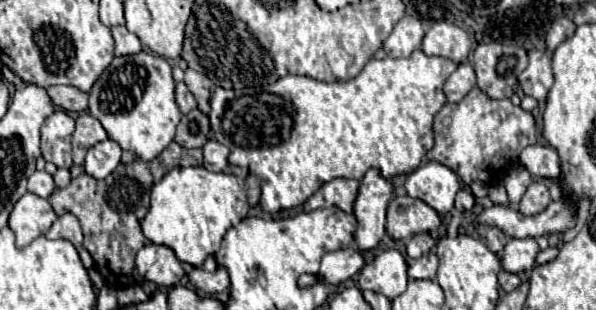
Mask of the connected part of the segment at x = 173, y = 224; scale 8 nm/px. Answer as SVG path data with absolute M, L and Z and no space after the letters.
M204 166L172 168L150 194L150 210L142 220L144 236L174 250L180 262L200 268L206 256L220 250L222 236L248 214L246 190L234 174L208 172Z

